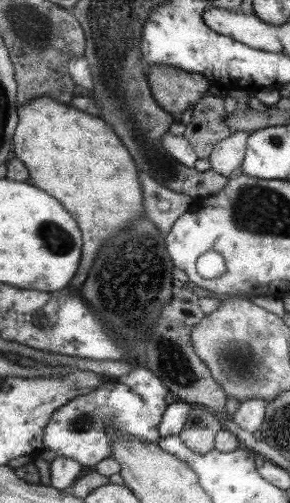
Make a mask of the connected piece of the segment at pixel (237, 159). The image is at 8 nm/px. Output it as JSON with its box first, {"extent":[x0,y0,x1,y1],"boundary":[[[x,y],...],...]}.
{"extent":[208,131,253,177],"boundary":[[[234,131],[229,137],[215,145],[208,160],[213,171],[232,177],[233,172],[243,163],[247,139],[253,131]]]}

